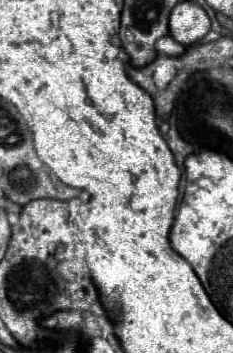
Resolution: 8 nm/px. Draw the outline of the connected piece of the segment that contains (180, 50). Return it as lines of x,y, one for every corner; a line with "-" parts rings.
167,35
157,41
157,51
167,57
181,57
185,53
185,47

